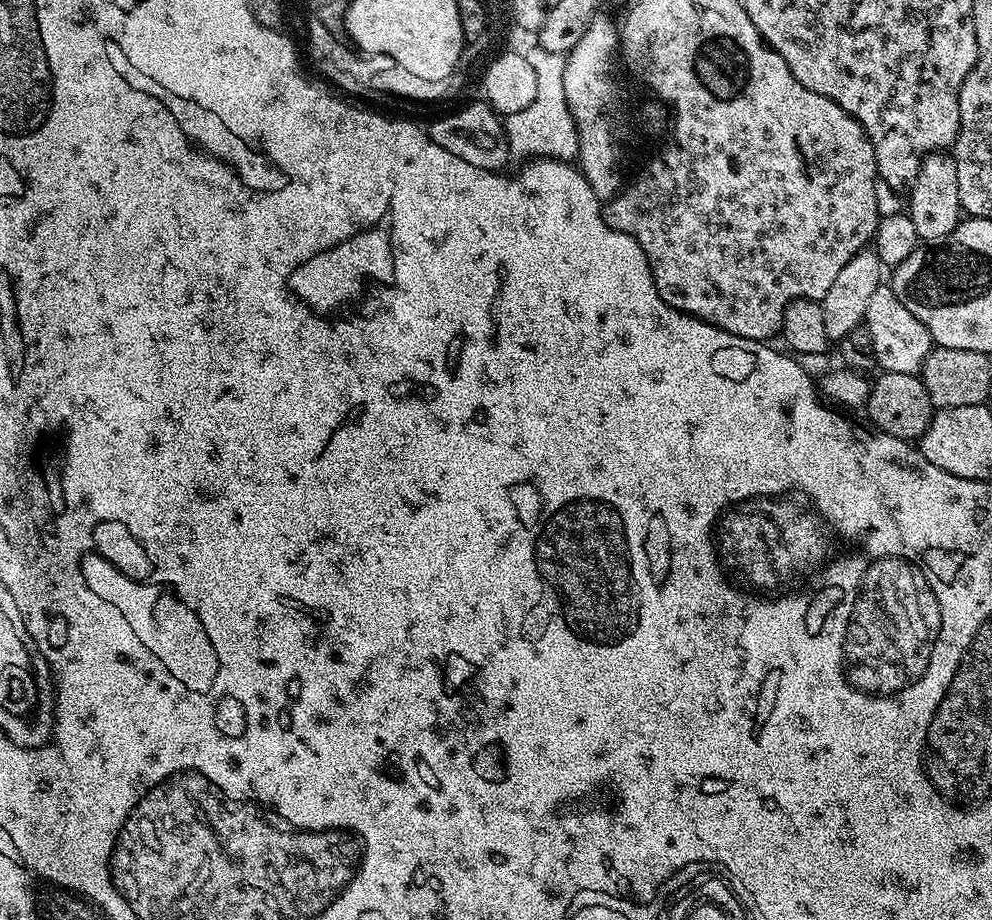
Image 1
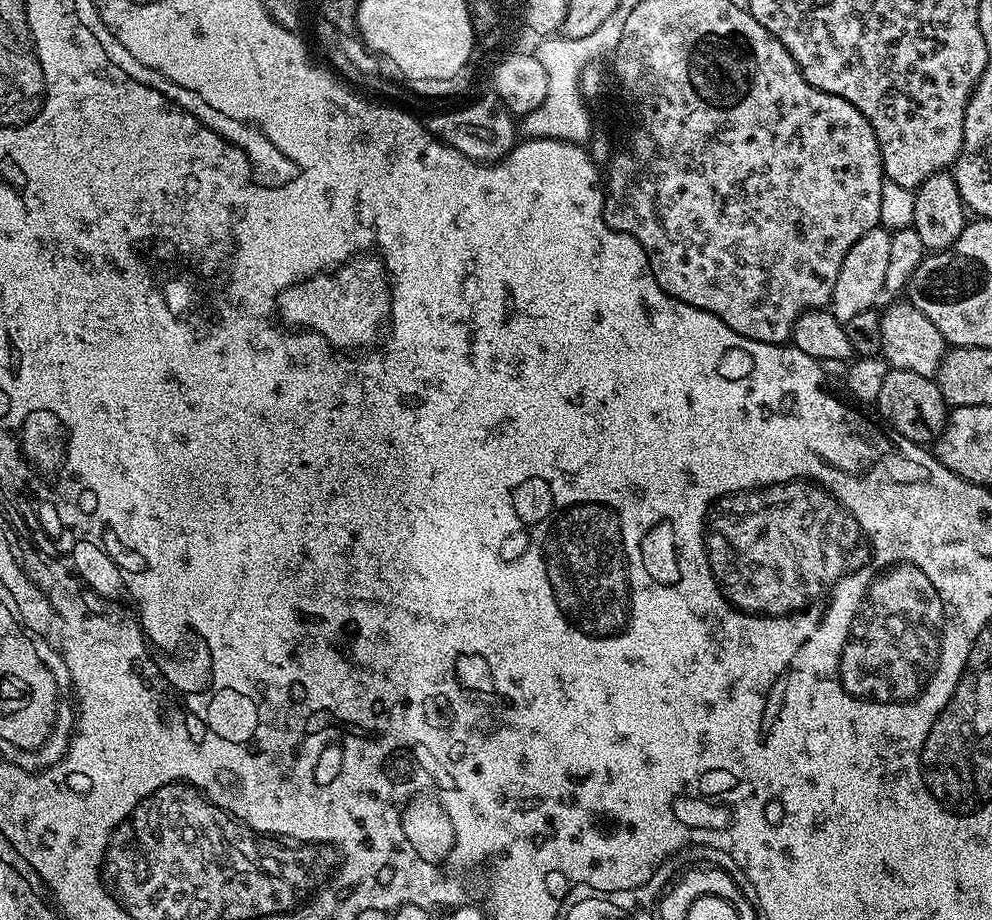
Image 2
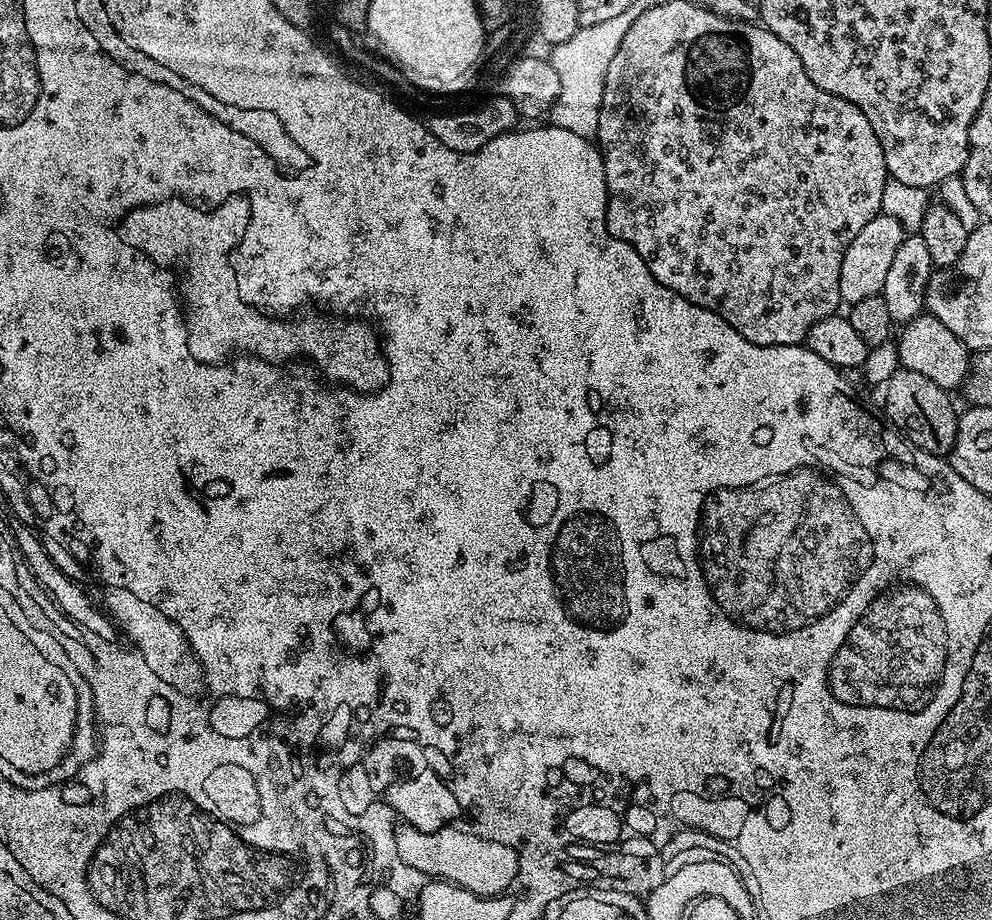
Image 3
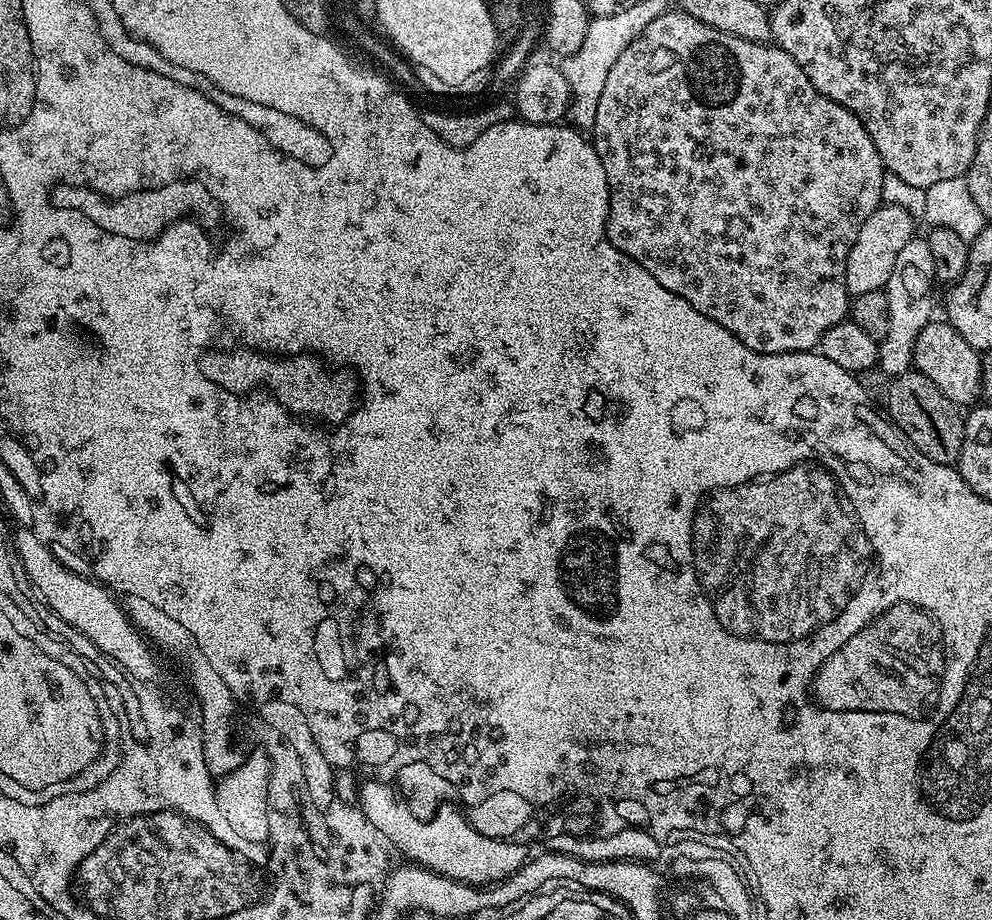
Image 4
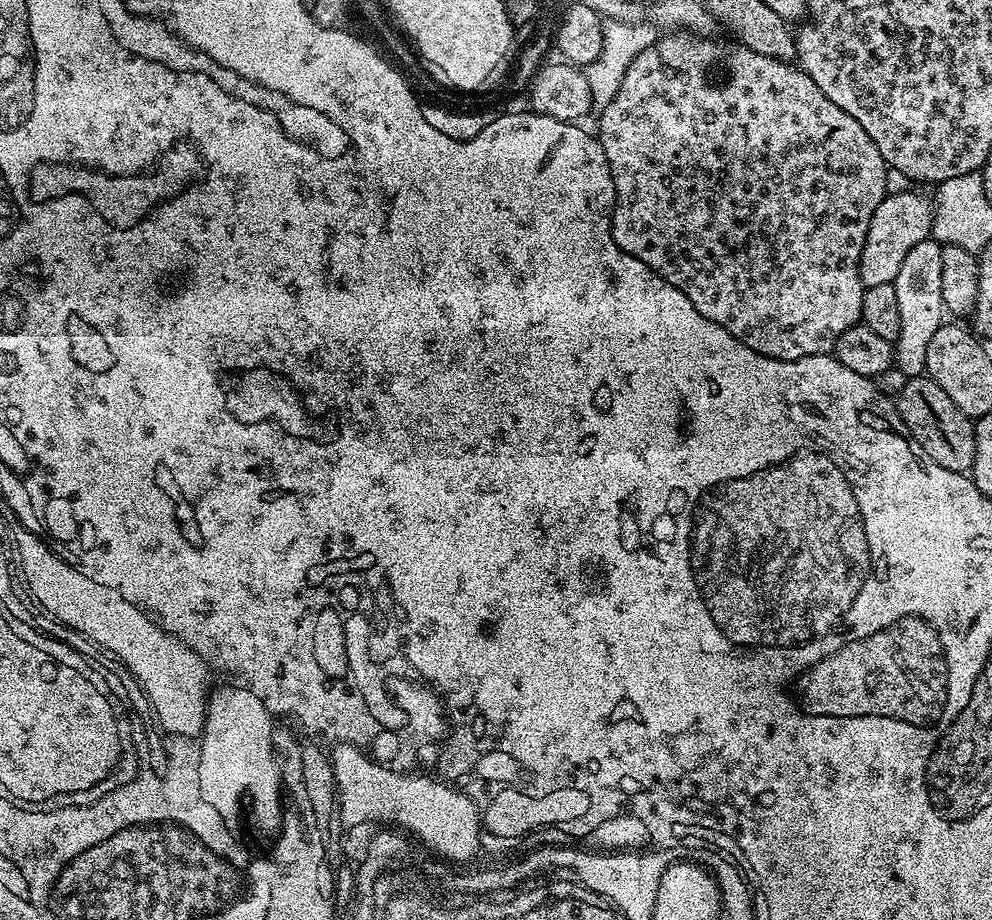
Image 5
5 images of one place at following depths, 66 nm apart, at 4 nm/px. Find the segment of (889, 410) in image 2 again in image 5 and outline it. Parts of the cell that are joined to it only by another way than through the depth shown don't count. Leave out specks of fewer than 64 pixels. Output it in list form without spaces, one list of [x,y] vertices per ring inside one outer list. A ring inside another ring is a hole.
[[[926,374],[914,376],[903,381],[900,396],[895,397],[896,409],[902,422],[910,430],[910,434],[946,470],[967,473],[974,460],[974,442],[976,441],[976,426],[973,417],[962,414],[958,406],[938,382],[934,382]]]

